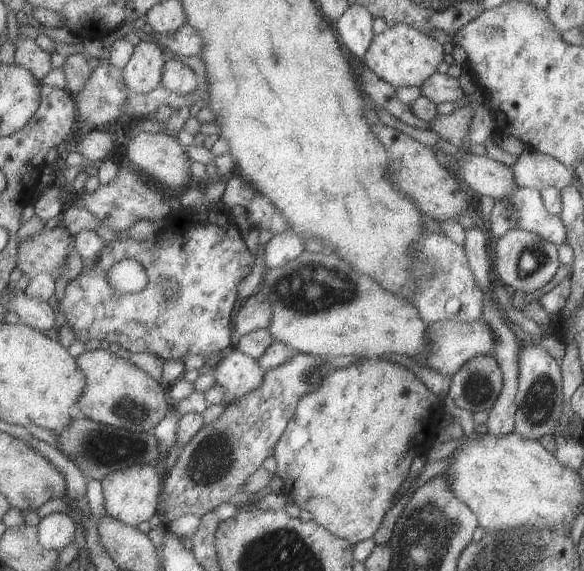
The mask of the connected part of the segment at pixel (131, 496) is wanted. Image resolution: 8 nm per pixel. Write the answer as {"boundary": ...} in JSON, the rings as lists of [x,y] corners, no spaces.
{"boundary":[[[135,464],[101,478],[108,517],[134,527],[138,527],[142,521],[149,521],[152,515],[158,512],[158,501],[160,501],[160,491],[162,491],[161,476],[159,466]]]}

